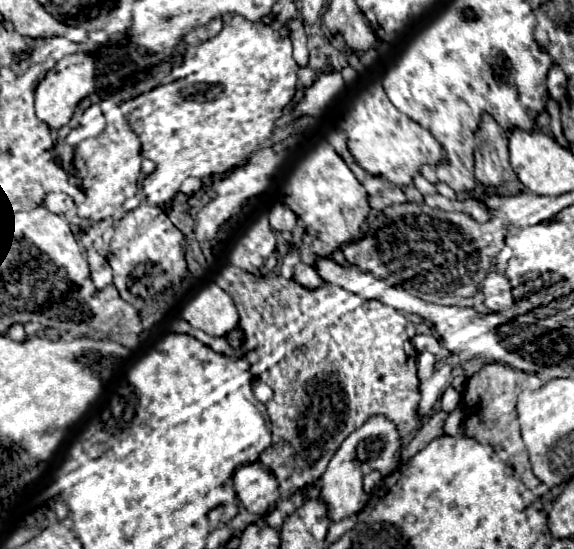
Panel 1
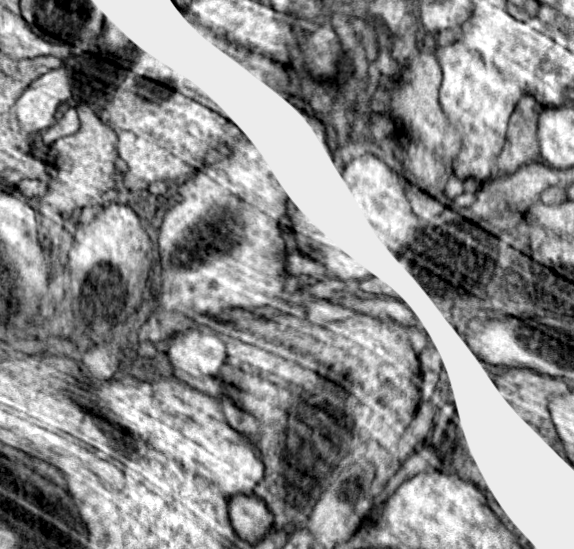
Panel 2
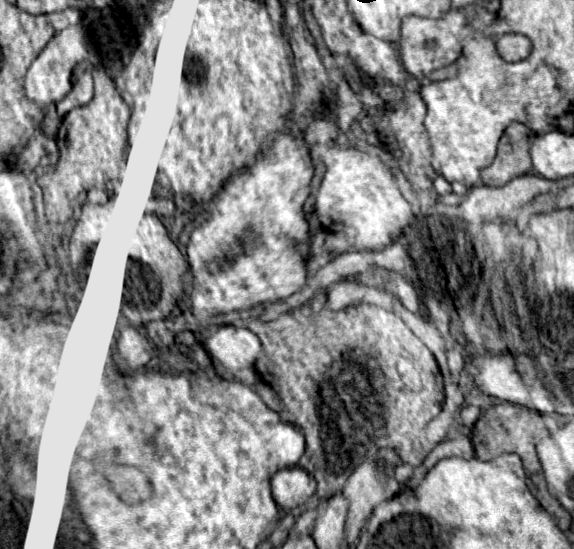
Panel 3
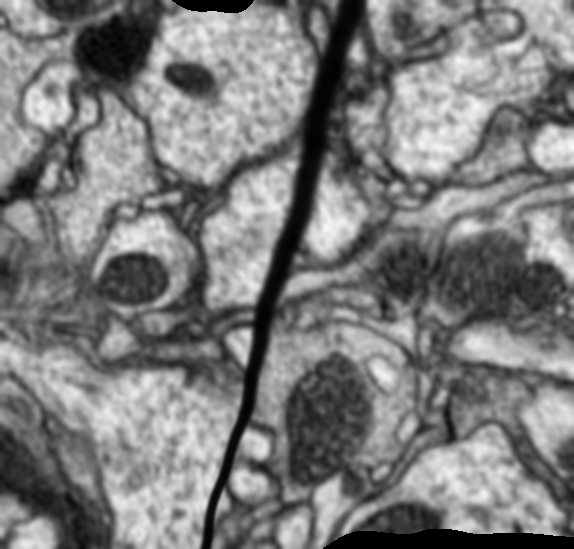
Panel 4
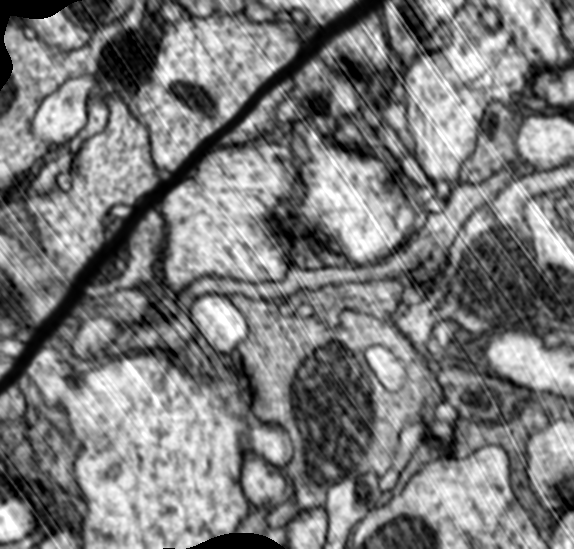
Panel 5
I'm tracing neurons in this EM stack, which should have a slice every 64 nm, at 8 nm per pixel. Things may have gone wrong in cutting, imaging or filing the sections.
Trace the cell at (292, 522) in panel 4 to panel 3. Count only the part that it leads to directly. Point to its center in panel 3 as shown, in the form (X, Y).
(330, 530)

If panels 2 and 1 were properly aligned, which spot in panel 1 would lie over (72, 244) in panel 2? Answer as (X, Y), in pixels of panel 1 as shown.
(108, 249)

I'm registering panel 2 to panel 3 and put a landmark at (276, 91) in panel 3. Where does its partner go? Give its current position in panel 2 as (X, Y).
(282, 73)

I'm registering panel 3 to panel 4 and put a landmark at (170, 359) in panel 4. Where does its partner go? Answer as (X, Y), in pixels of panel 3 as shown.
(173, 372)

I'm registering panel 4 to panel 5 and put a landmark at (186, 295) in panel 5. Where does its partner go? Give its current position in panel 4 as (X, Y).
(223, 323)

